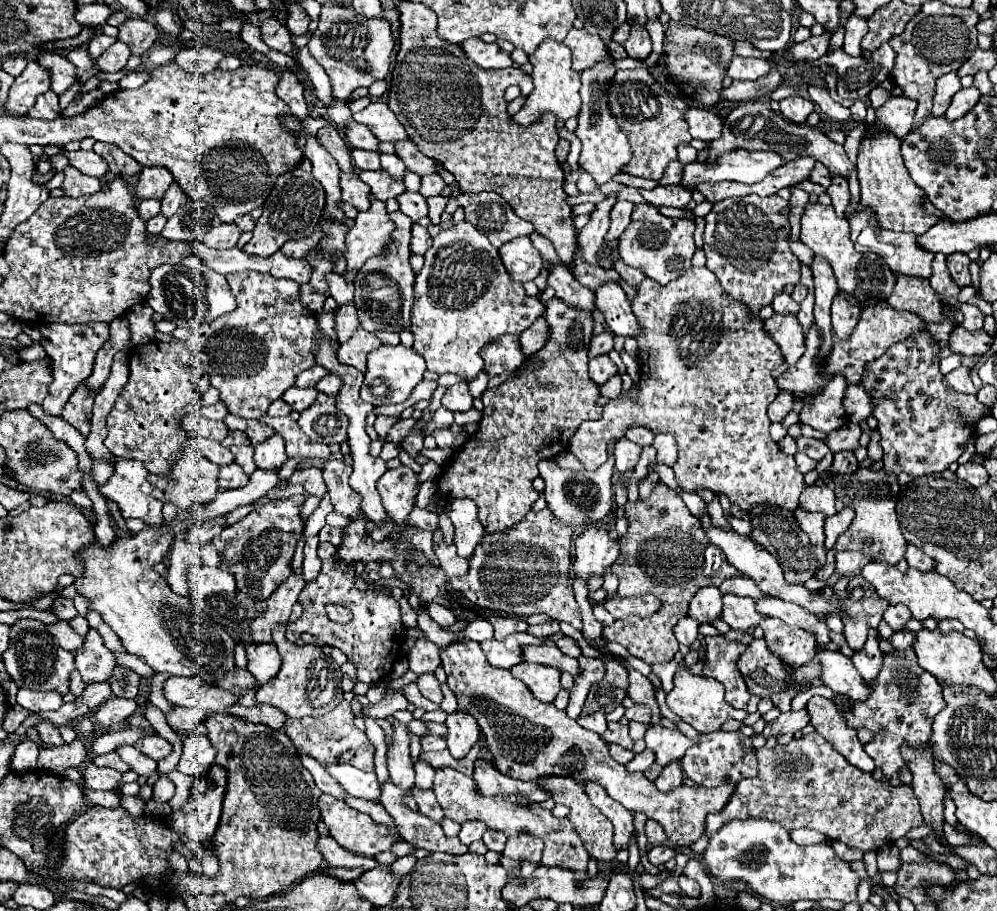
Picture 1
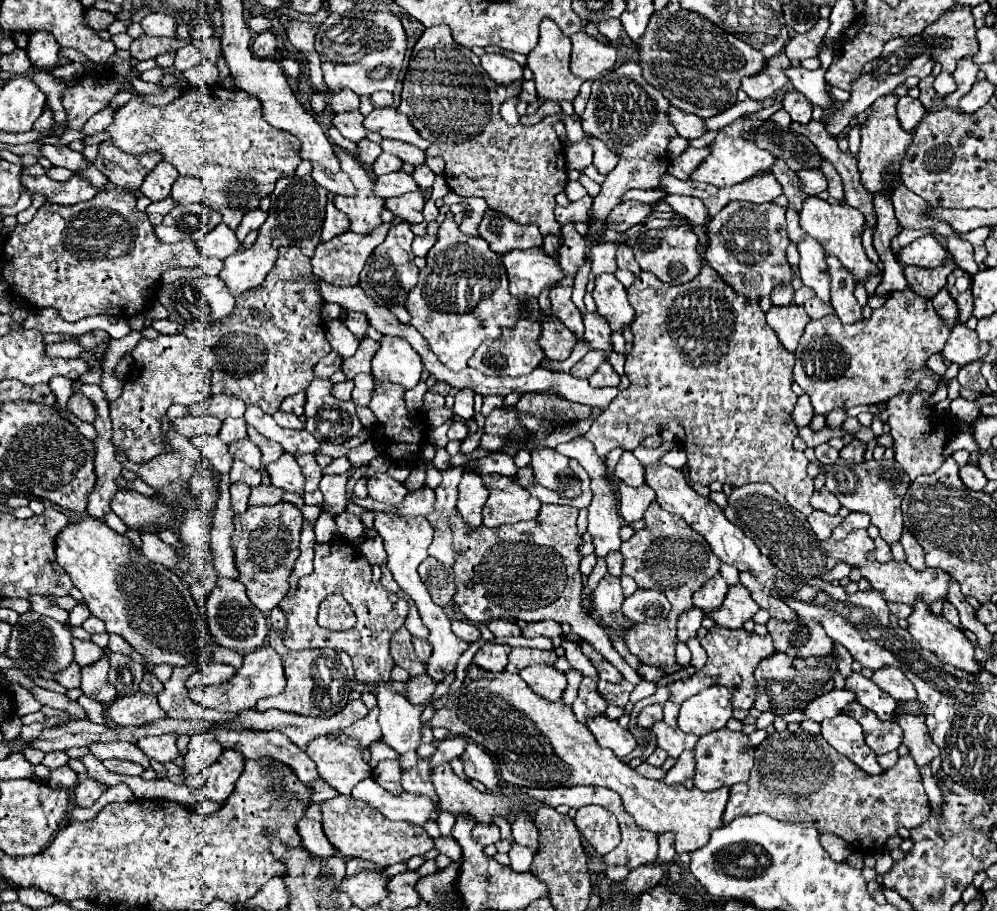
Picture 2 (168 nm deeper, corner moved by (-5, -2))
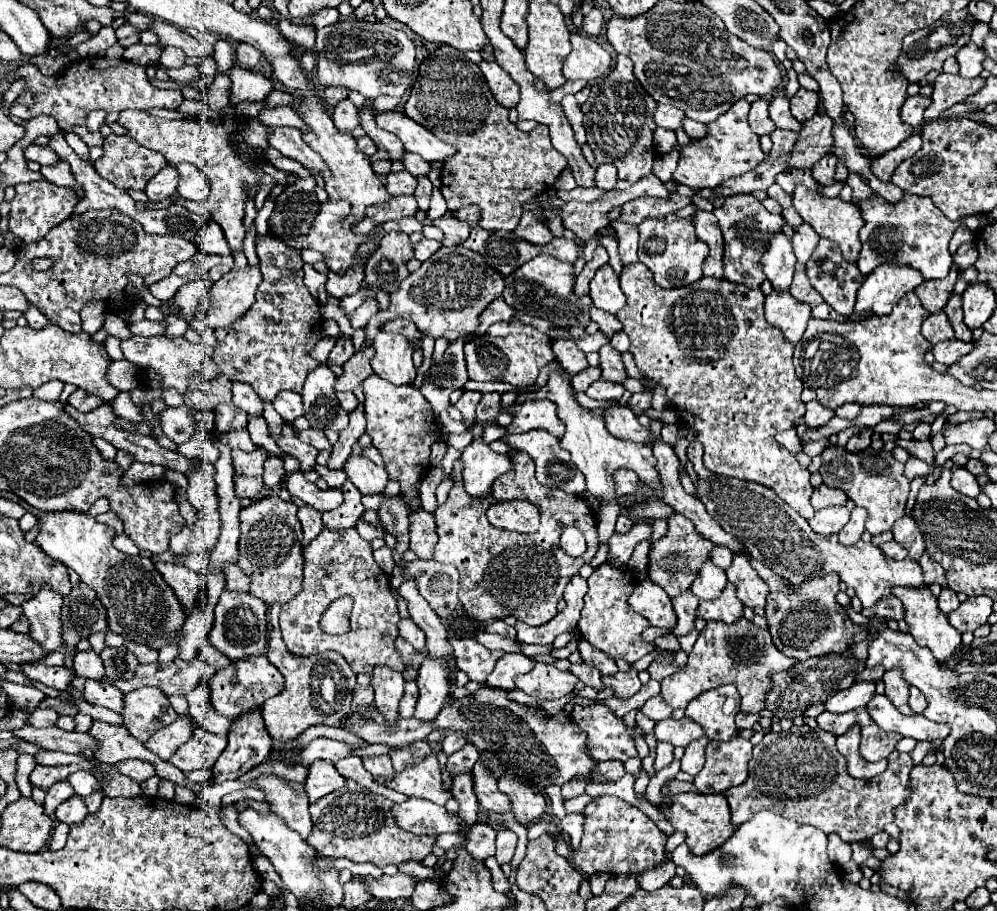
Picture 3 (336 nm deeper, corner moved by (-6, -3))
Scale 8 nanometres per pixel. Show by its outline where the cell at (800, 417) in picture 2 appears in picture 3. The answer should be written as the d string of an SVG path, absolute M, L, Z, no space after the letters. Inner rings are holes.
M815 399L815 401L809 401L809 403L807 403L807 413L805 413L803 419L805 419L805 423L807 423L809 427L823 427L833 415L835 415L833 409L823 407L823 405Z

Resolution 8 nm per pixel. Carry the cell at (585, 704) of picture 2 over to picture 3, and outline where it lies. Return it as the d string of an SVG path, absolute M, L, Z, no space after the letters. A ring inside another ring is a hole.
M581 663L581 665L571 665L569 671L573 675L577 675L585 685L589 687L595 687L595 689L603 689L603 683L601 683L601 673L597 669L591 669L589 665Z

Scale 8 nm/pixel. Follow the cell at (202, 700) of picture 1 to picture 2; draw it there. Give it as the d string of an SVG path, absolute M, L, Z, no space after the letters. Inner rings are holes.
M264 646L264 648L258 648L256 652L250 652L250 654L244 656L244 664L242 664L242 668L238 668L238 672L236 672L236 676L232 680L228 680L224 684L218 684L218 686L192 688L190 690L190 698L196 704L204 706L204 708L212 708L212 710L236 714L240 710L254 708L260 698L280 694L282 690L284 690L284 668L282 668L282 660L274 652L274 648Z

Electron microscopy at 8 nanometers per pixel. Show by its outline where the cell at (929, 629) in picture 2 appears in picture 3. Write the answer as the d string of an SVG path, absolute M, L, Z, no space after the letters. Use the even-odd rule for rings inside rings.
M895 587L895 589L891 589L891 593L903 603L903 607L905 607L905 623L909 625L909 633L915 637L915 641L921 647L931 649L931 653L935 655L937 661L949 659L955 653L955 649L961 645L961 633L949 625L947 615L937 607L937 597L929 591L929 587L923 587L923 589Z

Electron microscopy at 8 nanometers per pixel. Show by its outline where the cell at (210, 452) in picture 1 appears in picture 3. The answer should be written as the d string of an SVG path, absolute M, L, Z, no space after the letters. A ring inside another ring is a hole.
M195 433L189 441L177 447L177 453L187 459L201 459L207 463L215 463L219 459L219 449L213 445L209 433Z

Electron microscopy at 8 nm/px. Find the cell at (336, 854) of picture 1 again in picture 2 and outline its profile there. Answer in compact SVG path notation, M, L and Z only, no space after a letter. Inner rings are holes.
M300 820L298 822L298 834L302 836L304 848L314 856L334 856L338 850L326 840L326 834L322 832L322 824L318 820Z

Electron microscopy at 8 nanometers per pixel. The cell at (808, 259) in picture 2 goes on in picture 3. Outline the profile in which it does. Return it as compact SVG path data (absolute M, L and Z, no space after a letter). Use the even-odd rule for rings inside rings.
M801 223L797 229L795 229L795 235L791 239L793 243L793 251L795 251L795 257L797 261L801 263L807 263L815 245L819 243L819 235L815 233L815 229L811 229L811 225L807 223Z

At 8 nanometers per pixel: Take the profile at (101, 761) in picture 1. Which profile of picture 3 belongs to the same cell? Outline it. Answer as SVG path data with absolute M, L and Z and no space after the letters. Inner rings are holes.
M129 759L129 761L121 761L115 765L119 773L135 779L137 783L149 779L155 775L155 767L151 763L145 763L145 761L135 761L135 759Z

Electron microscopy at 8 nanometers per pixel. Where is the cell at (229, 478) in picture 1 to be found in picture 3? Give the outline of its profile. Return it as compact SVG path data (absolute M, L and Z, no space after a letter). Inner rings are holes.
M241 449L233 451L233 467L237 475L263 475L263 463L267 459L265 449L255 449L251 453L243 453Z

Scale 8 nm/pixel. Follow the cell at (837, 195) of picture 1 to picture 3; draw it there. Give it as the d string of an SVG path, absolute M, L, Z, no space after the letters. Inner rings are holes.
M829 153L827 157L819 159L819 161L813 165L811 173L813 173L815 181L819 181L821 185L833 185L833 183L835 183L835 181L833 181L835 167L837 167L837 157Z

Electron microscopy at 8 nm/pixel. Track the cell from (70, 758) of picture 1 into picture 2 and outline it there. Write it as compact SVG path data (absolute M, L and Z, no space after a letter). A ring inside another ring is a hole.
M62 766L62 768L56 768L56 770L50 770L50 786L52 788L58 788L58 786L68 786L72 788L78 780L78 774L70 768L70 766Z

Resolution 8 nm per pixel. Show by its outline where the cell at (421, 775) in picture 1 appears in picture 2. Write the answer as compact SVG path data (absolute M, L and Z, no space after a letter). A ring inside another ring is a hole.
M452 736L452 738L446 738L446 740L438 742L436 752L430 756L430 770L436 768L438 764L450 762L452 758L458 758L464 748L466 748L466 740L460 738L460 736Z

